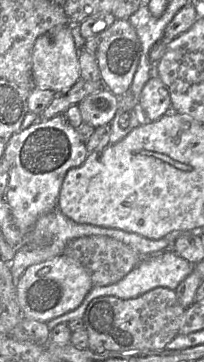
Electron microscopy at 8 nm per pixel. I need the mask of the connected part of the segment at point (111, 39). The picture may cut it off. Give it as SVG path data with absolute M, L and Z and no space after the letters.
M115 19L107 29L86 39L85 47L97 61L103 87L117 97L123 97L130 88L141 52L139 39L131 23L127 19Z

